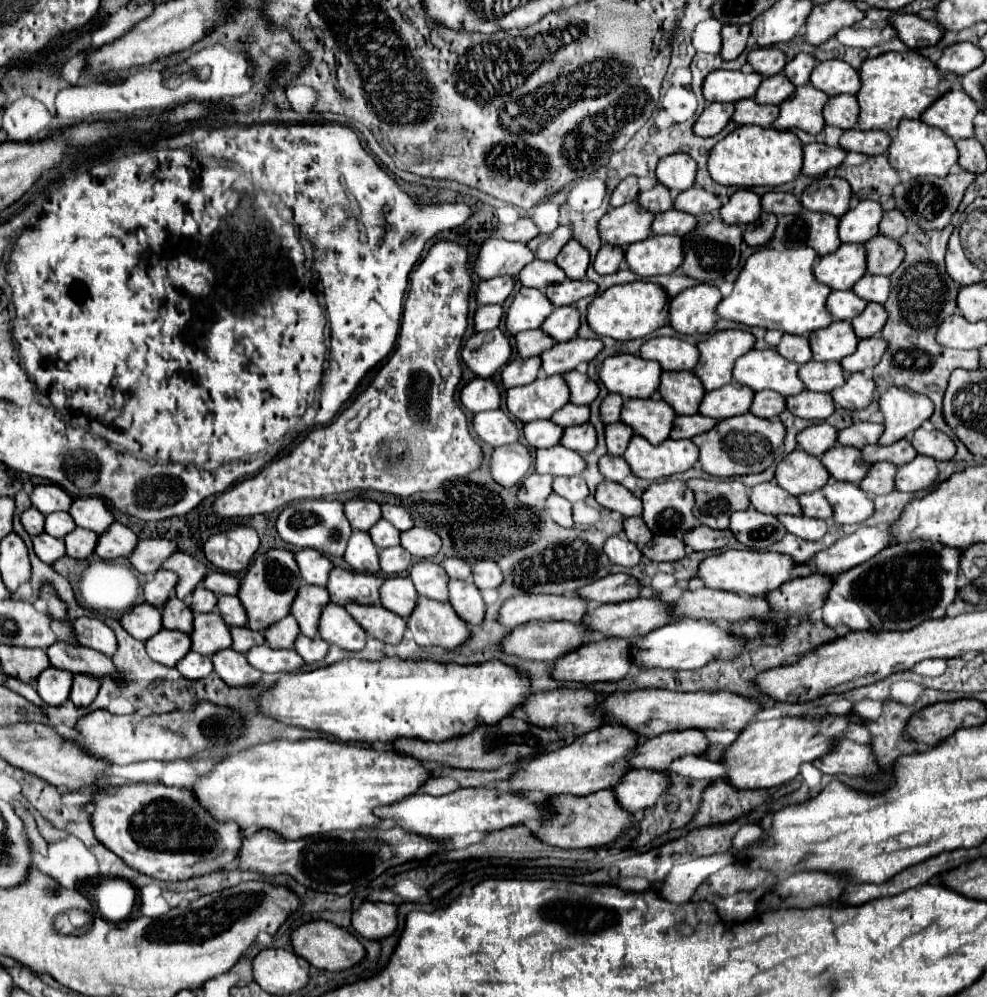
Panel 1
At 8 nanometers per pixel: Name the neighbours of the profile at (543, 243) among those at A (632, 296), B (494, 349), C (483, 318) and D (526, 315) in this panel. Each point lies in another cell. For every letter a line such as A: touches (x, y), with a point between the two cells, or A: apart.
A: apart
B: apart
C: apart
D: apart

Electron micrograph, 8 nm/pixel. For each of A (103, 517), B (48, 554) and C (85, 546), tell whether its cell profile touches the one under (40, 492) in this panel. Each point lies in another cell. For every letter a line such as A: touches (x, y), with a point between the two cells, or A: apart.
A: touches (71, 505)
B: apart
C: apart

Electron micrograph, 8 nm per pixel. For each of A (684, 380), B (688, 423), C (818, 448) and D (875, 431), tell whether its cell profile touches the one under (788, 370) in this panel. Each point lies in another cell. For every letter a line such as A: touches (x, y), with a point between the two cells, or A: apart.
A: apart
B: apart
C: apart
D: apart

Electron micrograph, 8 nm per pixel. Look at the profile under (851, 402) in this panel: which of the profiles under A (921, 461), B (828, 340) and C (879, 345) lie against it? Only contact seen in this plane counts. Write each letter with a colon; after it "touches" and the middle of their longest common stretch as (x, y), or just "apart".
A: apart
B: apart
C: touches (858, 371)

